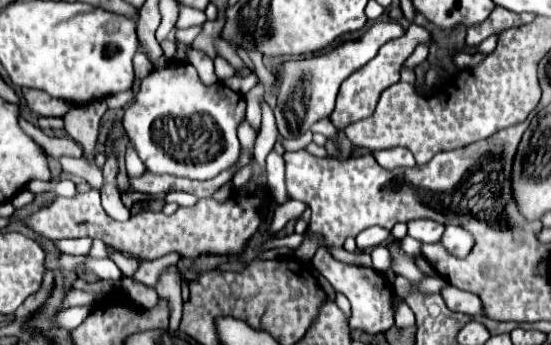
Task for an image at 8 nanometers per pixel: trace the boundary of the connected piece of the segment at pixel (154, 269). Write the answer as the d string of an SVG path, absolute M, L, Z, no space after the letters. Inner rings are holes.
M170 253L165 255L165 257L159 257L155 261L141 261L139 263L139 269L135 271L133 275L133 281L137 283L143 283L147 287L155 287L159 277L173 265L177 265L180 257L177 253Z

